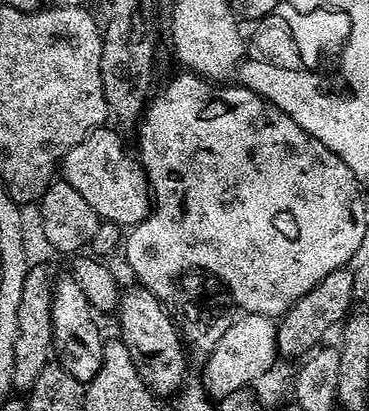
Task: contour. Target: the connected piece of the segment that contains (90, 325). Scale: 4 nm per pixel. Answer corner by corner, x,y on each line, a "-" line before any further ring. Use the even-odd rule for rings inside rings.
56,278
54,280
51,292
53,351
57,356
58,365
64,367
69,373
73,373
73,377
77,377
77,381
84,385
90,383
93,377
97,377
97,369
101,369
101,357
105,342
105,335
99,332
99,323
95,320
94,314
96,315
96,312
93,310
91,300
88,299
82,285
75,278

